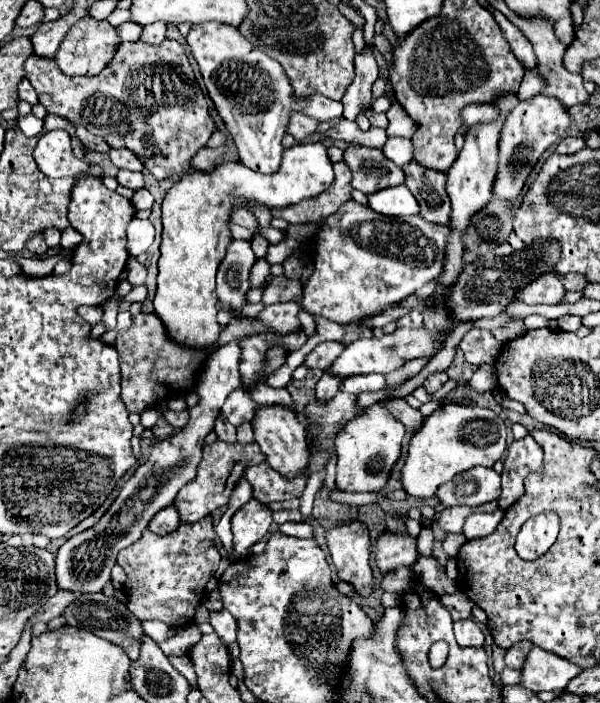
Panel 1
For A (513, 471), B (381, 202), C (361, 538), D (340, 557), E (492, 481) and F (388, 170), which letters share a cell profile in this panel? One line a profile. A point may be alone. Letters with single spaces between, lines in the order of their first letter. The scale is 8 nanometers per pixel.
A
B
C D
E
F

